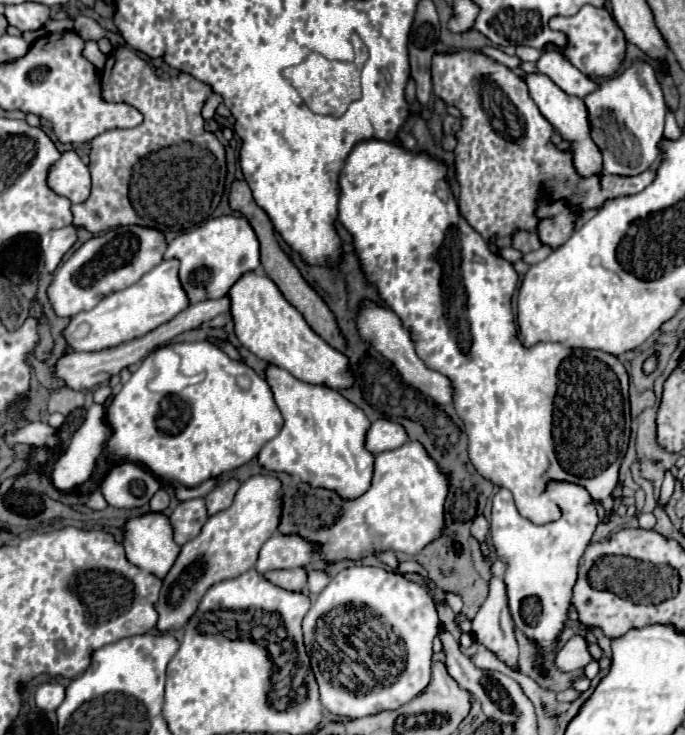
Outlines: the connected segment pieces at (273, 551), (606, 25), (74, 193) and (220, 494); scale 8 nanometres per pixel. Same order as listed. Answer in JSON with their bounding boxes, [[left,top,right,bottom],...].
[[256,533,316,573],[544,5,626,79],[48,151,90,203],[206,479,240,515]]

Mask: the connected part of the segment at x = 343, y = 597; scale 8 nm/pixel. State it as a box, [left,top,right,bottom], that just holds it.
[302,565,438,719]

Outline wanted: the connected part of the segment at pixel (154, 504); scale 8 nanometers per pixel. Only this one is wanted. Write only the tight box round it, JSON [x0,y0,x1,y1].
[150,489,170,511]

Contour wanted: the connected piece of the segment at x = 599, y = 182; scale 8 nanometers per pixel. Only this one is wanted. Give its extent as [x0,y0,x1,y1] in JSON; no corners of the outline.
[432,49,656,239]

